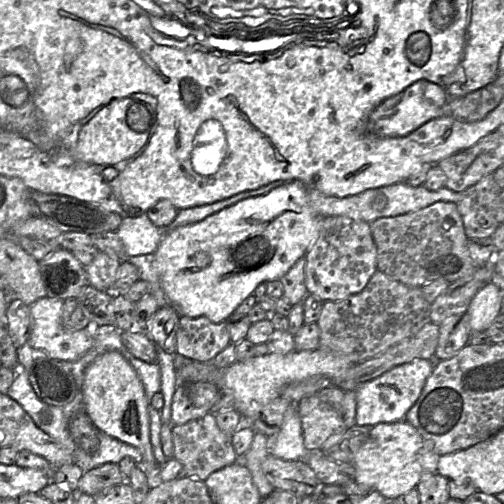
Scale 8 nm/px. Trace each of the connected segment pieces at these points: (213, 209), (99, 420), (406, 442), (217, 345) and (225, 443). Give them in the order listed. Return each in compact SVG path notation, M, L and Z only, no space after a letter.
M241 192L227 199L210 204L178 209L175 219L167 226L167 228L164 228L163 233L170 232L181 226L198 223L208 216L247 198L250 198L250 192Z
M110 351L98 356L86 369L84 382L81 388L83 395L83 409L93 425L101 432L124 443L137 447L143 455L144 473L147 476L150 489L156 488L162 482L160 469L154 458L150 442L149 403L144 386L136 370L130 362L119 352Z
M405 421L379 423L370 429L366 442L361 446L353 459L355 482L378 491L387 501L402 499L410 490L416 489L424 474L437 473L440 456L426 448L426 442L418 430Z
M180 316L176 352L203 363L210 363L231 342L226 322L213 323L205 316Z
M210 412L200 419L174 425L171 431L174 458L183 465L187 477L205 481L213 472L241 460L233 448L232 434L223 432L217 425L216 416Z

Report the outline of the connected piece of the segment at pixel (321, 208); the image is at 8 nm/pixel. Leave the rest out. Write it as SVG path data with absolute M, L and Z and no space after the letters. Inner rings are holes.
M407 182L368 189L349 197L327 196L316 189L309 189L310 205L320 217L345 216L368 223L379 218L395 217L415 212L435 202L452 202L456 204L462 199L462 197L463 192L452 191L446 186L437 191L430 191L423 185L411 186Z

